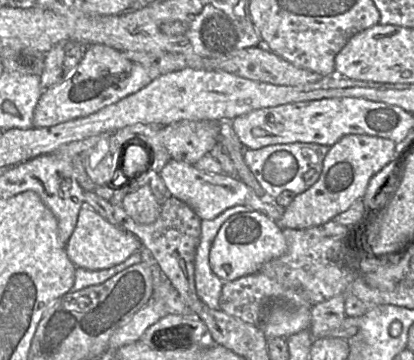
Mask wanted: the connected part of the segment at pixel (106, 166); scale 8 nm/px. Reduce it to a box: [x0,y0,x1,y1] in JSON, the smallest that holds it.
[52,124,171,200]

